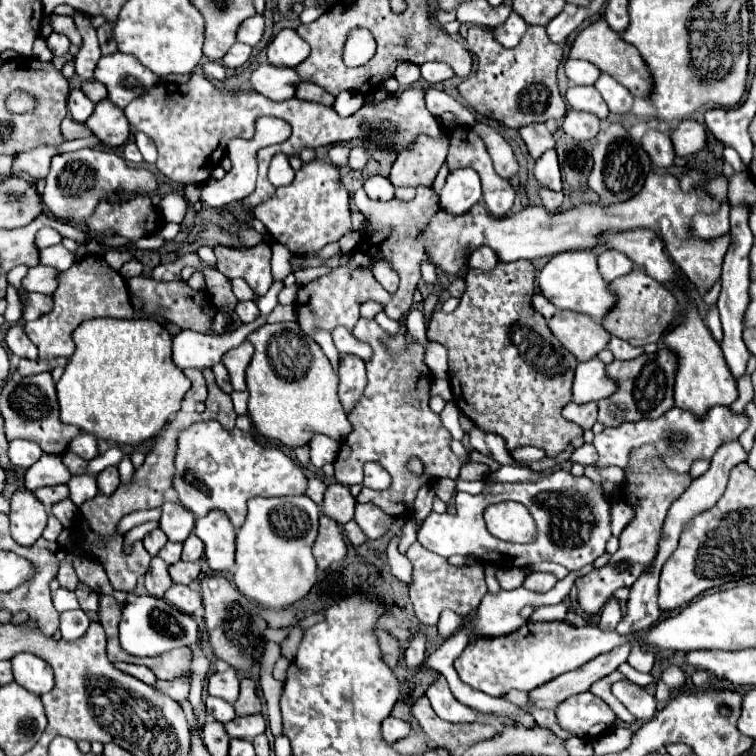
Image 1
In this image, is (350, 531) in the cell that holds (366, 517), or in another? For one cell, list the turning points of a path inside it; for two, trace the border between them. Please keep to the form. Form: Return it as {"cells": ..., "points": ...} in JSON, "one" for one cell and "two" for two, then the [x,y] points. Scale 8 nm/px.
{"cells":"two","points":[[354,520],[357,522],[357,525],[359,525],[359,527],[361,528],[361,531],[363,531],[363,533],[368,538]]}

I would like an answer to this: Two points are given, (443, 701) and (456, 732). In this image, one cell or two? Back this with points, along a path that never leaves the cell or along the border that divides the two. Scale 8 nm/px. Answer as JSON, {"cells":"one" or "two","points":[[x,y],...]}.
{"cells":"two","points":[[425,695],[429,698],[433,711],[435,711],[435,713],[445,721],[451,723],[472,723],[478,722],[480,720]]}

